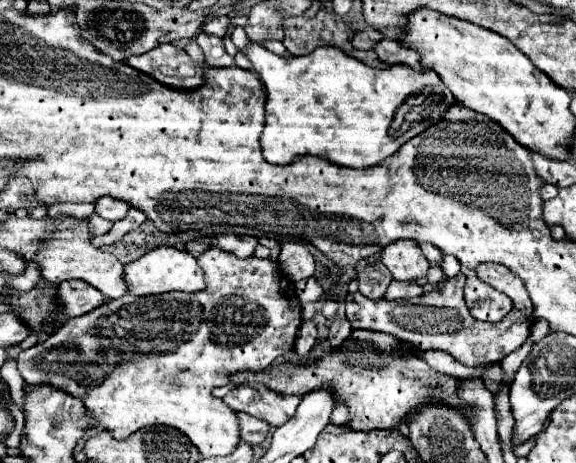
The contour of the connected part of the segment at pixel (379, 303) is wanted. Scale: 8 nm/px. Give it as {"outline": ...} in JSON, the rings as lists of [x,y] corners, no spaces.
{"outline":[[[483,263],[477,269],[477,275],[493,285],[499,291],[507,291],[509,299],[513,301],[513,309],[509,315],[499,321],[499,323],[483,323],[467,311],[465,299],[463,299],[463,285],[465,285],[465,275],[459,273],[451,279],[447,279],[443,291],[431,291],[407,301],[387,301],[387,299],[369,299],[363,293],[349,293],[345,297],[345,307],[347,307],[347,319],[351,321],[353,329],[371,329],[371,331],[383,331],[389,333],[405,343],[415,345],[417,349],[441,349],[453,355],[459,363],[467,367],[477,367],[477,365],[487,365],[501,361],[505,355],[521,347],[531,331],[531,323],[535,321],[533,317],[533,305],[531,299],[523,287],[523,283],[503,265],[497,263]]]}

